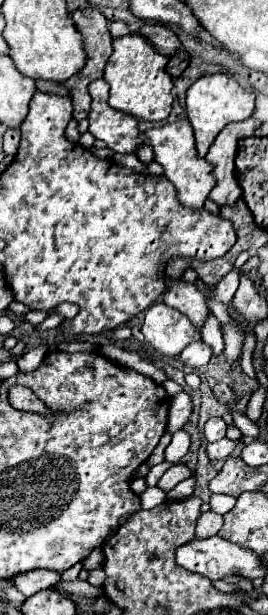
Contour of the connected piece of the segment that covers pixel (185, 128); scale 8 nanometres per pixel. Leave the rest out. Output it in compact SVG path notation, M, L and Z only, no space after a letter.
M181 118L181 120L175 120L171 124L163 124L159 128L151 128L145 134L153 146L155 162L163 166L165 176L175 184L179 202L187 208L203 208L203 202L207 200L209 192L215 186L215 176L213 176L213 164L207 162L205 158L197 156L193 128L191 128L189 120Z

